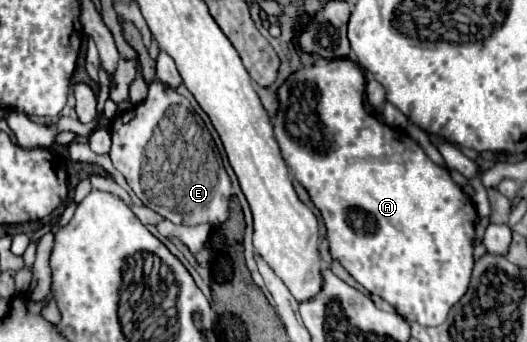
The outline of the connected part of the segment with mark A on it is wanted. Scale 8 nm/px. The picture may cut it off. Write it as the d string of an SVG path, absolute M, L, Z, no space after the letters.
M336 58L326 64L312 64L312 66L302 66L294 74L290 74L284 84L276 90L278 96L278 112L270 120L274 126L274 136L278 140L280 152L284 162L288 164L292 178L296 178L312 198L314 206L320 210L324 224L326 224L326 240L330 246L330 256L340 262L350 276L362 284L368 292L374 296L380 296L386 300L402 318L408 322L418 322L422 326L440 326L444 318L448 316L448 310L466 294L468 284L470 284L470 274L474 266L472 250L474 250L474 220L476 220L476 208L472 200L462 192L462 188L450 178L448 168L434 164L424 150L402 130L394 130L382 122L378 122L374 116L366 112L366 122L364 122L364 72L360 66L348 58Z

